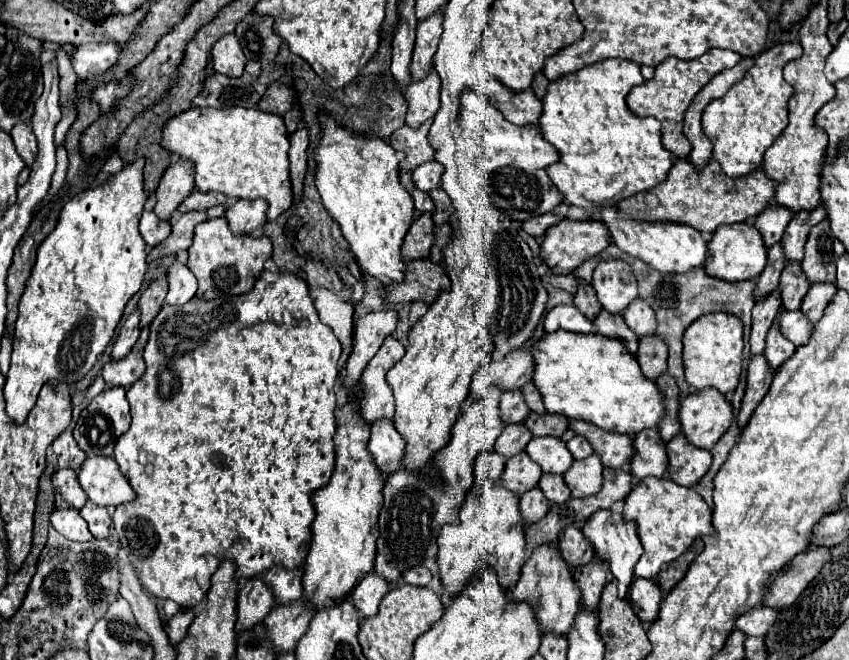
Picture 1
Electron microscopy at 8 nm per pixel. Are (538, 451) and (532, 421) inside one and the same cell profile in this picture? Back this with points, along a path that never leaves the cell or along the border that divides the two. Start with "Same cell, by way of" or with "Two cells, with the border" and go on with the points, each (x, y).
Two cells, with the border (534, 437), (554, 436), (560, 438)

